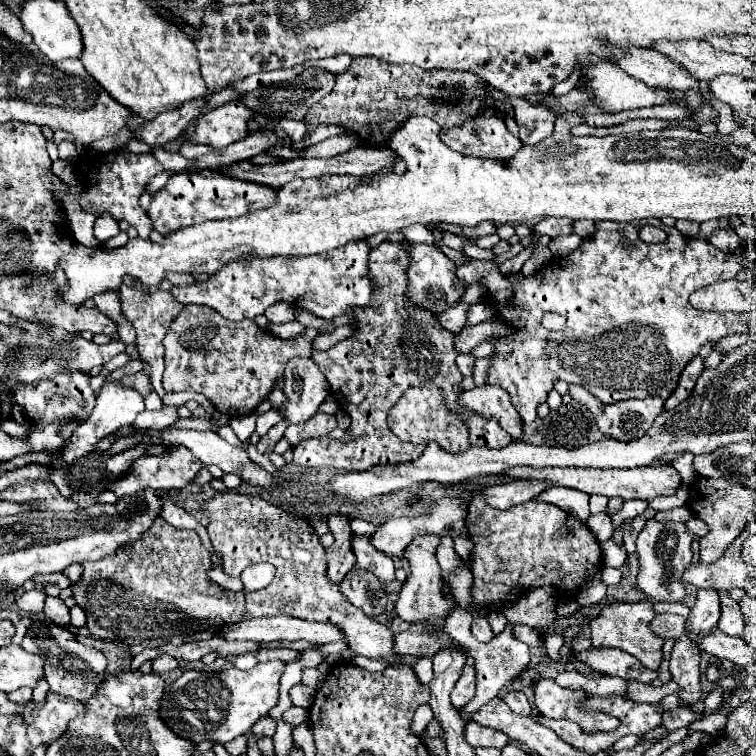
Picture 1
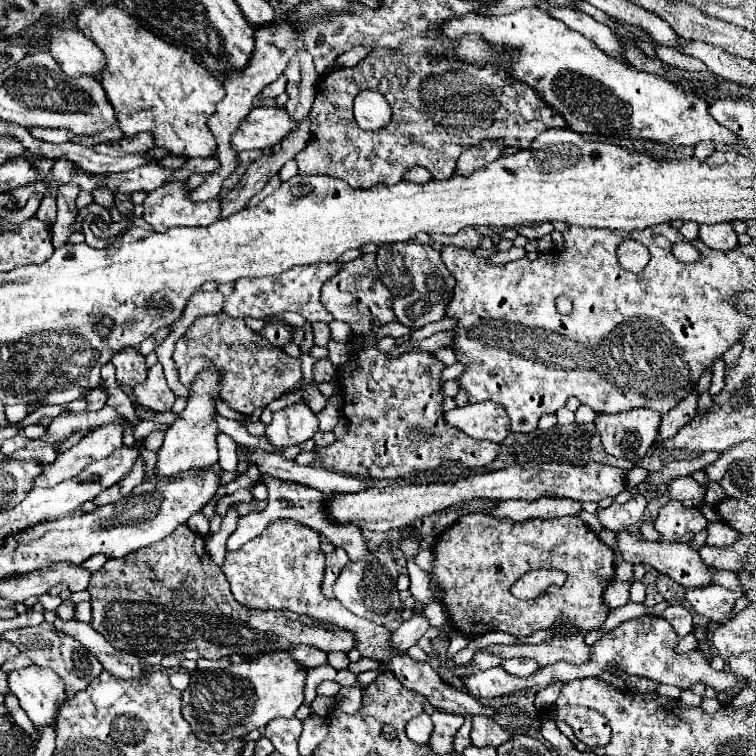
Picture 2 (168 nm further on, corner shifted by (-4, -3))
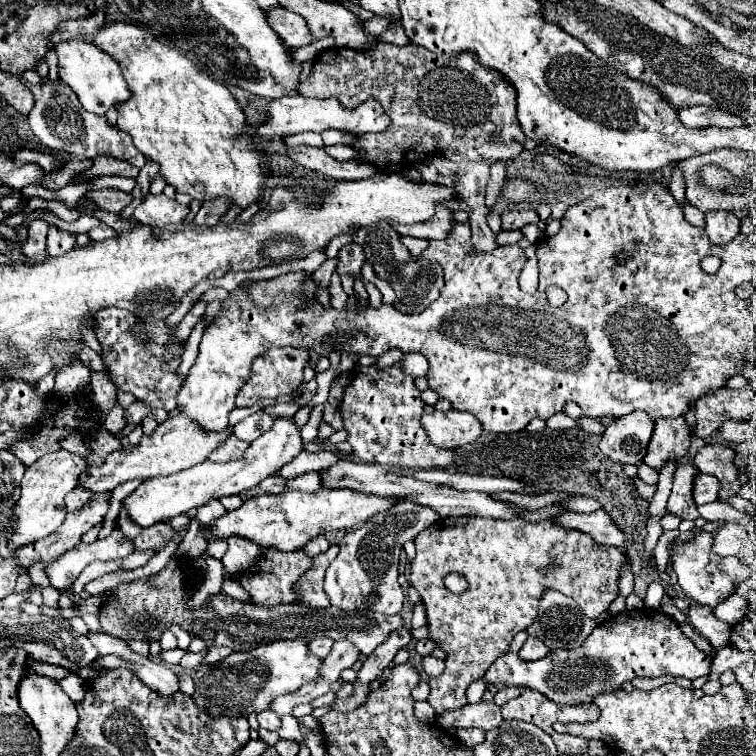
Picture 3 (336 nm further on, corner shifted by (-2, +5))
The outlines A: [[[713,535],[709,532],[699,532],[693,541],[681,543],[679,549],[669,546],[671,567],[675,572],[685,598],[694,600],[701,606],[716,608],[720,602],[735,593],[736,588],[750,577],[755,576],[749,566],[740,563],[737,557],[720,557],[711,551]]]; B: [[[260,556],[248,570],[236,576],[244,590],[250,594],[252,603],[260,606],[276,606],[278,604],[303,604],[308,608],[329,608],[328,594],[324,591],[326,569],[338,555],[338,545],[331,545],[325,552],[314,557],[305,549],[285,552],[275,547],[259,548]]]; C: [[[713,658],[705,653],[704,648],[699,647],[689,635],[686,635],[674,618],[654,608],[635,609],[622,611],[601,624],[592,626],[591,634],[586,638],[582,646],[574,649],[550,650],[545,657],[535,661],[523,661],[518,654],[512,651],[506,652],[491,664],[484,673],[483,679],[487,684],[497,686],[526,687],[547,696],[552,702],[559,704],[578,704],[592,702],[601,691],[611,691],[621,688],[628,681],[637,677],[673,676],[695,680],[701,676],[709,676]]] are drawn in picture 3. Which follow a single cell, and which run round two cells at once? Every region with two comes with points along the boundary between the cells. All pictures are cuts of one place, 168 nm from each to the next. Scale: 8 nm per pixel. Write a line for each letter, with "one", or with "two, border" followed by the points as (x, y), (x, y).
A: one
B: two, border (313, 557), (312, 565), (299, 578), (295, 586), (299, 595), (297, 602)
C: one

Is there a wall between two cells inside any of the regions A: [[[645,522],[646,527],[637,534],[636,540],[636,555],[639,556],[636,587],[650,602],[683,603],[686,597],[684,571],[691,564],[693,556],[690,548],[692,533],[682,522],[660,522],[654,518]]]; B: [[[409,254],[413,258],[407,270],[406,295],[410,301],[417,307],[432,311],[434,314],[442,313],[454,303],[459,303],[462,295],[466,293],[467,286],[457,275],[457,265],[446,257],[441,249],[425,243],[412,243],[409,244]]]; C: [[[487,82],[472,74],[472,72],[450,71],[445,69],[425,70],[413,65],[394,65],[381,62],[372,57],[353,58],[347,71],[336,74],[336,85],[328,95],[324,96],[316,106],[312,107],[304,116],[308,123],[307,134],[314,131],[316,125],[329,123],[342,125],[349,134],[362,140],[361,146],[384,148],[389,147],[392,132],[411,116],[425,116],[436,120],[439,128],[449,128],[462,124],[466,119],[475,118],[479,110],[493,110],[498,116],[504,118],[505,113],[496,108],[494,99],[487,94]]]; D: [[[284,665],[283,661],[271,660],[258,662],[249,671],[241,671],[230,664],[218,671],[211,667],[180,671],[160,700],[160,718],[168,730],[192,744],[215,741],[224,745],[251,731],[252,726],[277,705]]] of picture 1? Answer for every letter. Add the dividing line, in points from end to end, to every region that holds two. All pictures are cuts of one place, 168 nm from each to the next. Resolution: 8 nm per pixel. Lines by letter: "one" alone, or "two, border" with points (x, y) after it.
A: one
B: one
C: one
D: one

